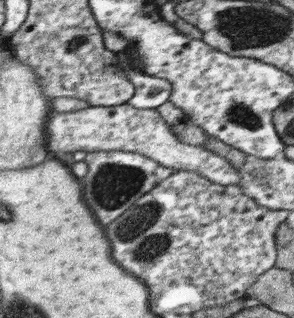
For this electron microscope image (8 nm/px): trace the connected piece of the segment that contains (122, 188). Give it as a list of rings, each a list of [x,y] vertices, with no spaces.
[[[97,151],[87,154],[84,161],[89,167],[83,179],[83,187],[87,187],[87,203],[91,203],[91,209],[99,215],[103,225],[127,213],[141,196],[175,173],[171,167],[163,167],[154,159],[129,151]]]

